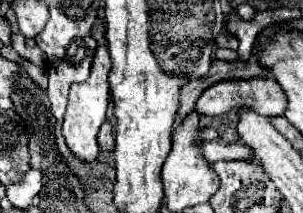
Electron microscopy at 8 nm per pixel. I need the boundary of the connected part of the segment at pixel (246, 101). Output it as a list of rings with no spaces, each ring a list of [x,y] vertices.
[[[257,77],[257,79],[247,79],[247,81],[245,79],[233,79],[233,81],[215,83],[207,91],[203,91],[203,95],[197,99],[195,111],[199,115],[205,115],[205,117],[215,117],[215,115],[223,115],[227,111],[237,111],[239,107],[253,107],[259,115],[277,117],[277,115],[285,115],[287,95],[281,91],[279,83],[271,77]]]

